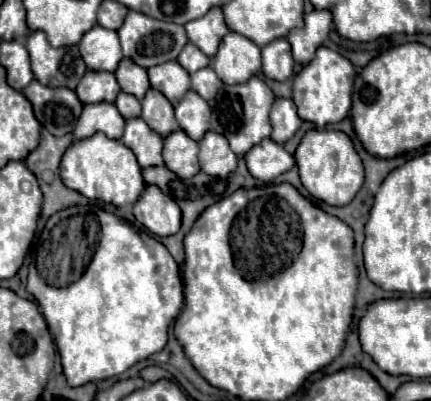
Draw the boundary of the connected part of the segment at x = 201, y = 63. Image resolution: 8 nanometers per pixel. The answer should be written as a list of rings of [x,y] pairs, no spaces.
[[[186,43],[184,49],[180,51],[178,55],[178,63],[188,71],[188,73],[194,73],[202,67],[208,67],[210,65],[210,59],[194,45],[194,43]]]

